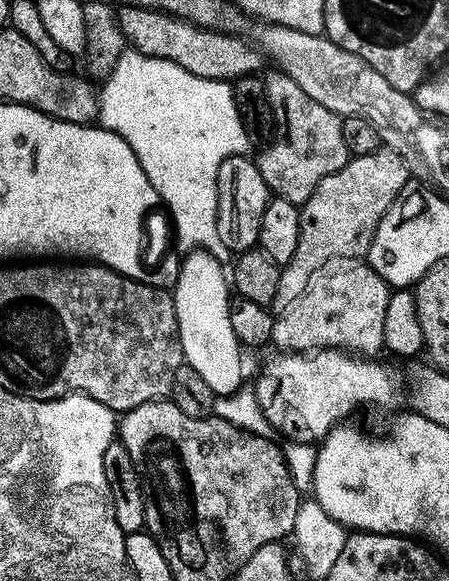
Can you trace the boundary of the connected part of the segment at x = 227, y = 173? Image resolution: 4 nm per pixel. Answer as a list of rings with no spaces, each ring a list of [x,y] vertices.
[[[250,157],[227,158],[219,166],[217,180],[217,232],[227,245],[228,251],[242,252],[252,249],[258,243],[261,216],[269,201],[269,191],[261,176],[258,165]]]

